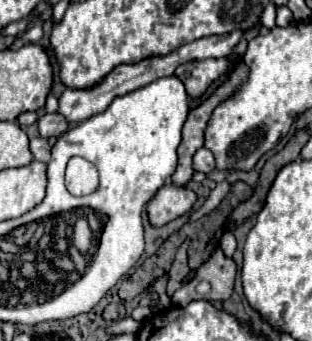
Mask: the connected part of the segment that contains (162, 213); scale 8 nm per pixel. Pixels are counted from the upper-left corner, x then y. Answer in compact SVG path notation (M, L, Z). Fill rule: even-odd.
M165 183L145 205L149 223L153 227L163 227L169 221L181 217L183 213L189 213L197 201L197 193L187 187L177 187L171 183Z

